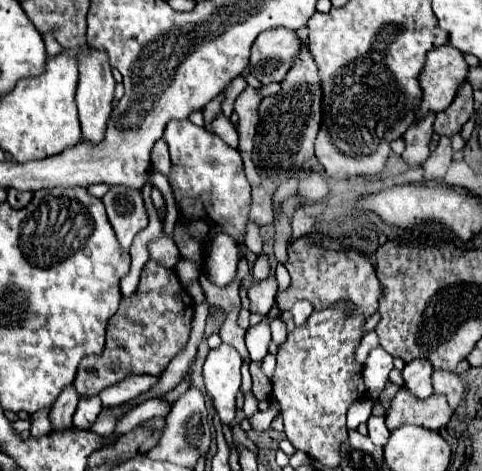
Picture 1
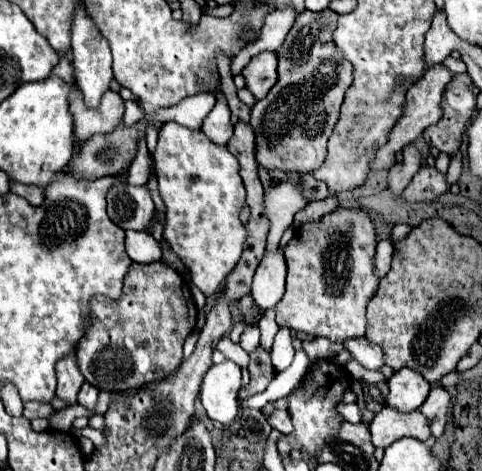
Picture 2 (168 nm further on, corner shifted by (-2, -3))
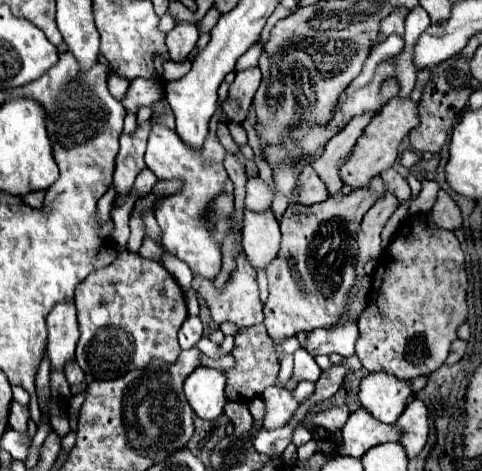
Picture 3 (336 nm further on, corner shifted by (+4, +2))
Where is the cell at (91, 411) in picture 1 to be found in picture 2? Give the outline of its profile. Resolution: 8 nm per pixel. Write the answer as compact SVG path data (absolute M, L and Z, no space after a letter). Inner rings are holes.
M83 383L81 391L79 391L79 405L83 405L89 411L93 411L95 405L97 405L97 395L99 395L97 387L93 387L89 383Z

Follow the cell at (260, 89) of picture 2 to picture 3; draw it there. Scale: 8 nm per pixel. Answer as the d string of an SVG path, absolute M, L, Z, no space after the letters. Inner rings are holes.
M247 68L243 72L235 74L235 80L229 86L227 100L221 102L221 122L233 122L241 124L249 112L249 104L257 92L257 86L261 82L261 70L259 68Z

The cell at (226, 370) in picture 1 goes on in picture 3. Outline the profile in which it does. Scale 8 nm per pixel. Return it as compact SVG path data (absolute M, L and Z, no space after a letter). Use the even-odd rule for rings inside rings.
M199 366L185 380L185 398L193 412L203 420L215 420L223 412L225 374L221 370Z

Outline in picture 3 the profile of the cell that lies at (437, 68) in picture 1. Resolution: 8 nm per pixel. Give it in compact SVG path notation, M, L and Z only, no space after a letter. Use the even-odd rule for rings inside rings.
M391 98L379 116L375 116L369 126L363 130L363 134L357 138L351 156L347 158L345 166L339 168L339 178L345 186L349 186L351 190L357 188L365 188L373 176L381 174L383 170L391 168L397 160L397 152L399 152L399 144L401 140L419 124L417 118L417 104L413 104L409 98L405 102L401 102L399 98Z

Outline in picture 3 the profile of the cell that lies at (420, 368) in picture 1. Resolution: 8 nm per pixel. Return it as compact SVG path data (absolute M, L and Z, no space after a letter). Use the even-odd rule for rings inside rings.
M367 374L359 386L359 404L375 420L393 424L405 410L405 402L411 396L411 388L405 380L389 374Z

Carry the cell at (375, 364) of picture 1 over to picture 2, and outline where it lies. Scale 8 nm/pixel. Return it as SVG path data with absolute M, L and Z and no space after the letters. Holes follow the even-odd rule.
M359 337L359 339L347 339L347 343L343 343L345 349L365 367L365 369L371 369L371 371L379 371L385 363L385 355L383 355L383 349L371 341L367 341L365 337Z

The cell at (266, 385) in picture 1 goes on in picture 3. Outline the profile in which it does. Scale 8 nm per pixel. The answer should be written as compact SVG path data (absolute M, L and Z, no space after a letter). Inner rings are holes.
M257 324L253 328L241 328L235 334L235 348L233 348L231 356L235 358L235 366L225 372L227 400L241 400L241 402L251 400L253 396L259 396L267 386L275 386L275 380L279 374L279 360L275 356L273 340L269 338L263 324Z

